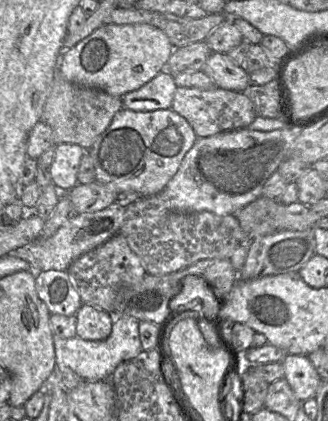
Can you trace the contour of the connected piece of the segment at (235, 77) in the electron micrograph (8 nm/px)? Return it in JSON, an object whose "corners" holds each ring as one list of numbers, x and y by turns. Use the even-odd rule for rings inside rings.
{"corners":[[213,52,202,71,222,89,243,92,251,84,247,70,235,64,227,53]]}

